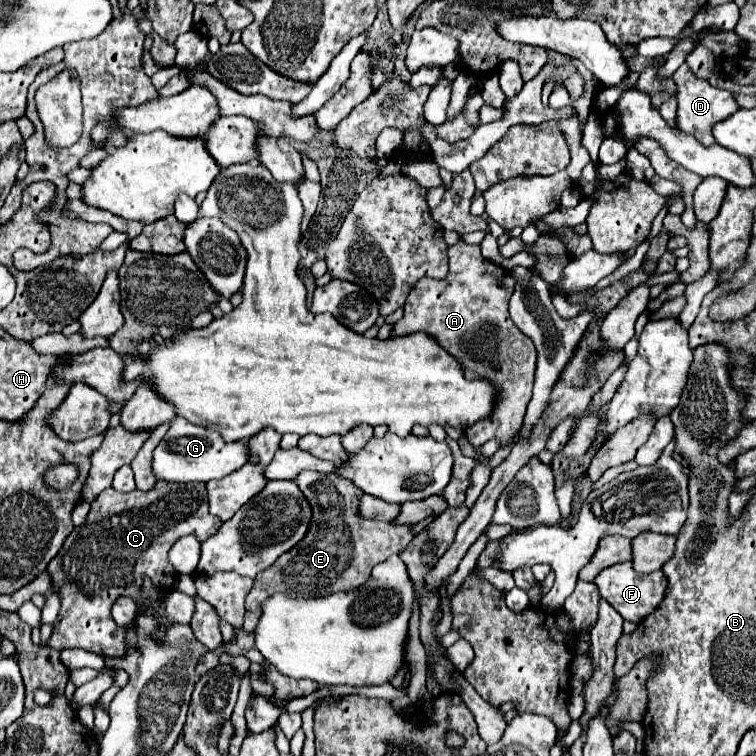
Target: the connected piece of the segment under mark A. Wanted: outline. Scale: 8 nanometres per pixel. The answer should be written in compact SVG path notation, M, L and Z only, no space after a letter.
M459 240L449 248L449 274L445 280L419 280L405 302L403 318L393 326L391 336L407 336L425 332L443 350L455 356L465 372L465 378L487 378L495 390L495 406L491 416L465 428L465 438L475 446L497 438L501 446L521 430L525 408L531 400L537 350L509 318L509 298L515 290L515 278L505 268L481 256L479 246L469 246Z

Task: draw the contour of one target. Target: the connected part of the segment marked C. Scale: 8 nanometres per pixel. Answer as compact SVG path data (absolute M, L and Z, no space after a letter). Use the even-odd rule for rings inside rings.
M159 480L153 490L133 490L121 494L113 488L101 492L91 502L87 520L65 538L61 552L49 562L53 592L61 598L59 618L53 624L49 648L83 648L103 658L127 654L125 632L111 618L111 606L117 598L129 596L139 604L151 600L141 594L143 580L149 578L161 592L175 590L177 572L169 564L167 552L185 534L207 540L221 528L221 520L209 514L205 484L177 484Z

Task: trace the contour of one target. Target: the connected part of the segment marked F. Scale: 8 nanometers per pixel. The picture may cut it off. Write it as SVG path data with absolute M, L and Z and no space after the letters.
M629 562L613 564L605 570L601 570L593 582L595 582L601 598L605 598L623 616L623 620L629 620L635 624L639 624L643 618L647 618L661 604L661 600L665 596L665 588L667 588L665 574L661 570L651 572L651 574L637 574L637 572L633 572Z

